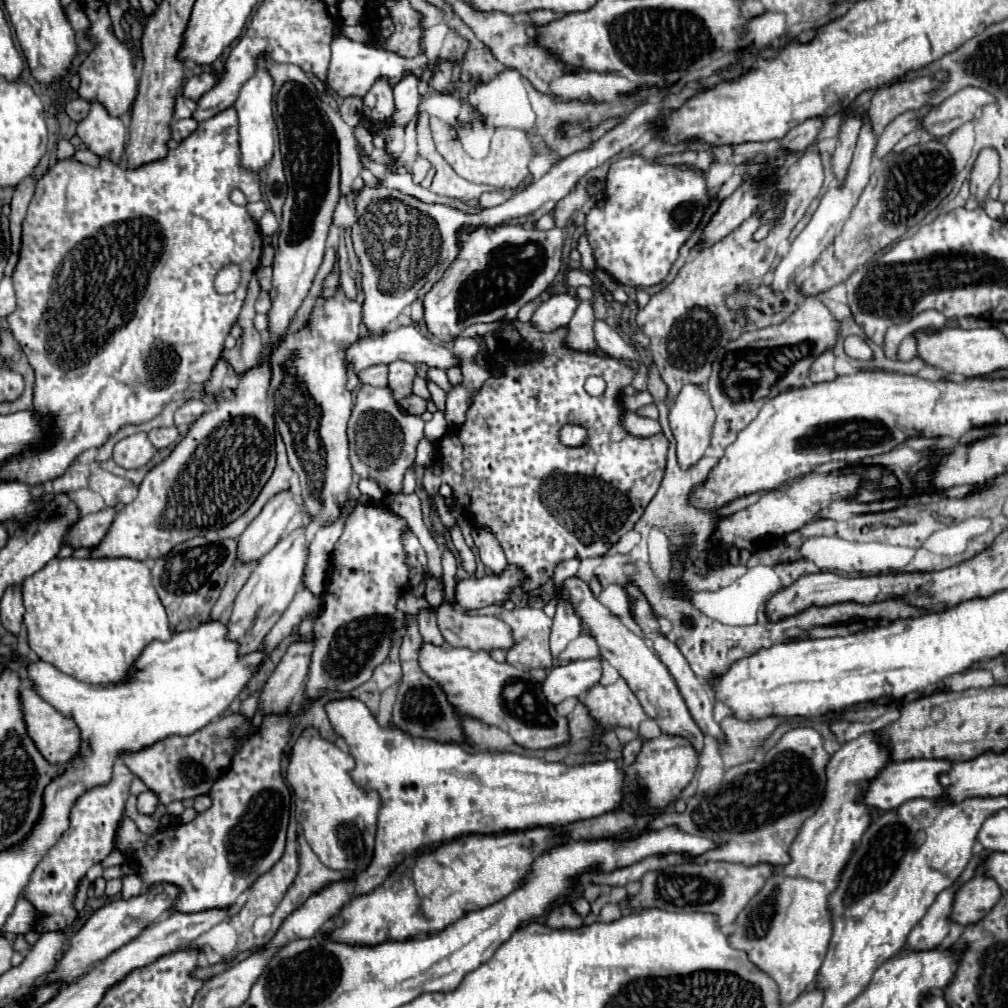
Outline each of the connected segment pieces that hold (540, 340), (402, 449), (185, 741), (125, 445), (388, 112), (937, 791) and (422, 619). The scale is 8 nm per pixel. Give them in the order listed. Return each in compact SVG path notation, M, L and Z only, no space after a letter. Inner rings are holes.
M516 321L518 325L518 331L522 333L522 337L532 345L532 349L540 351L544 357L538 359L538 361L532 361L528 365L514 365L510 361L512 357L512 351L508 349L498 349L492 357L494 357L494 367L492 367L492 377L484 383L484 387L478 391L478 395L474 397L472 401L472 407L468 409L468 415L466 415L466 423L460 427L460 429L450 429L438 443L438 457L440 457L440 463L442 463L442 475L434 475L432 469L426 469L424 473L424 487L430 495L434 495L440 487L440 483L448 483L452 489L454 489L454 499L464 507L466 515L472 517L474 523L482 525L482 527L488 527L492 529L492 533L498 537L504 553L506 553L506 559L508 563L514 563L514 565L520 565L526 575L528 575L528 581L524 585L526 591L532 591L532 589L538 589L540 585L544 585L546 581L552 579L552 571L556 567L558 561L562 559L586 559L586 557L596 557L596 555L602 555L606 553L614 543L618 543L618 539L622 535L626 535L634 525L636 521L642 517L646 505L650 503L650 499L654 497L654 493L658 491L660 487L660 481L662 481L662 475L664 475L664 469L666 469L666 451L668 451L668 441L662 433L658 435L652 435L652 437L646 437L646 439L640 439L640 437L634 437L634 435L628 435L624 429L622 429L622 423L620 423L620 417L622 417L622 405L620 405L620 393L622 393L622 387L630 385L632 377L636 375L634 369L618 363L616 359L604 359L604 357L598 357L594 353L578 353L578 351L570 351L564 347L564 335L566 335L566 329L558 329L554 333L538 333L534 331L534 327L530 323L520 323ZM592 375L598 375L606 381L606 391L600 395L600 397L592 397L586 393L584 389L584 381ZM566 423L580 423L588 429L588 443L582 445L582 447L564 447L560 441L558 441L558 431L562 425ZM554 475L562 475L562 477L578 477L582 475L584 477L584 483L586 479L592 479L592 489L542 489L542 485L554 477Z
M362 385L348 423L350 461L360 477L380 483L386 493L400 493L402 477L416 459L416 445L424 435L424 421L418 415L406 413L388 389Z
M236 711L208 723L188 737L172 735L140 751L122 753L120 759L136 777L148 785L148 789L158 797L160 805L170 805L172 801L188 801L196 799L198 795L208 795L212 783L216 783L216 779L220 779L220 775L224 775L224 771L228 771L232 765L240 741L246 741L252 735L252 721Z
M136 433L116 443L112 459L124 469L140 469L154 457L154 453L156 449L148 441L148 435Z
M380 79L364 95L364 115L384 121L384 119L392 119L392 111L396 111L396 105L392 99L392 89L388 87L386 81Z
M908 759L908 761L900 761L900 763L892 761L880 771L880 775L876 775L876 779L872 779L872 783L868 785L868 789L862 795L862 803L872 809L890 811L912 799L940 797L944 793L944 789L938 781L938 775L942 771L948 771L950 767L952 767L950 761L938 761L938 759Z
M424 609L424 611L420 611L420 615L418 615L418 625L420 625L420 635L424 637L426 643L432 643L432 645L436 645L436 647L446 645L446 643L444 643L444 637L440 635L440 629L438 629L434 609Z

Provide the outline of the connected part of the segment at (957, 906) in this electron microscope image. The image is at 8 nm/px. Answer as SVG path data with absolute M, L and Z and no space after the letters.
M982 875L966 881L954 895L950 919L960 925L978 923L1000 899L1002 891L994 879Z

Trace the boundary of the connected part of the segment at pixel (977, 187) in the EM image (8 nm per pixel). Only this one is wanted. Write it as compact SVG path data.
M984 149L972 169L970 175L970 193L978 201L980 207L984 207L984 201L988 199L988 191L992 183L998 179L998 153L994 149Z

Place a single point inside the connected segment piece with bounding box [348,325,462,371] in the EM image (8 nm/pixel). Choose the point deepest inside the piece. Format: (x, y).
(407, 343)

